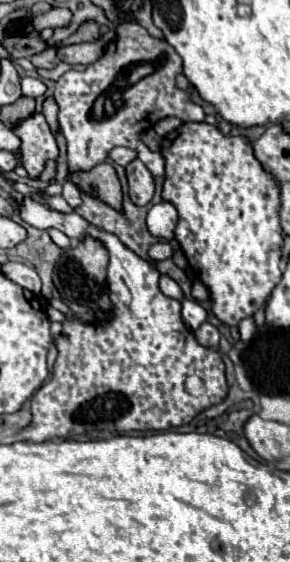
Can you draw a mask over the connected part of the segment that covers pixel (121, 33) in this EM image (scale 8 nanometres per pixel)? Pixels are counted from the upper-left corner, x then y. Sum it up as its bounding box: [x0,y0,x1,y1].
[53,21,205,177]

